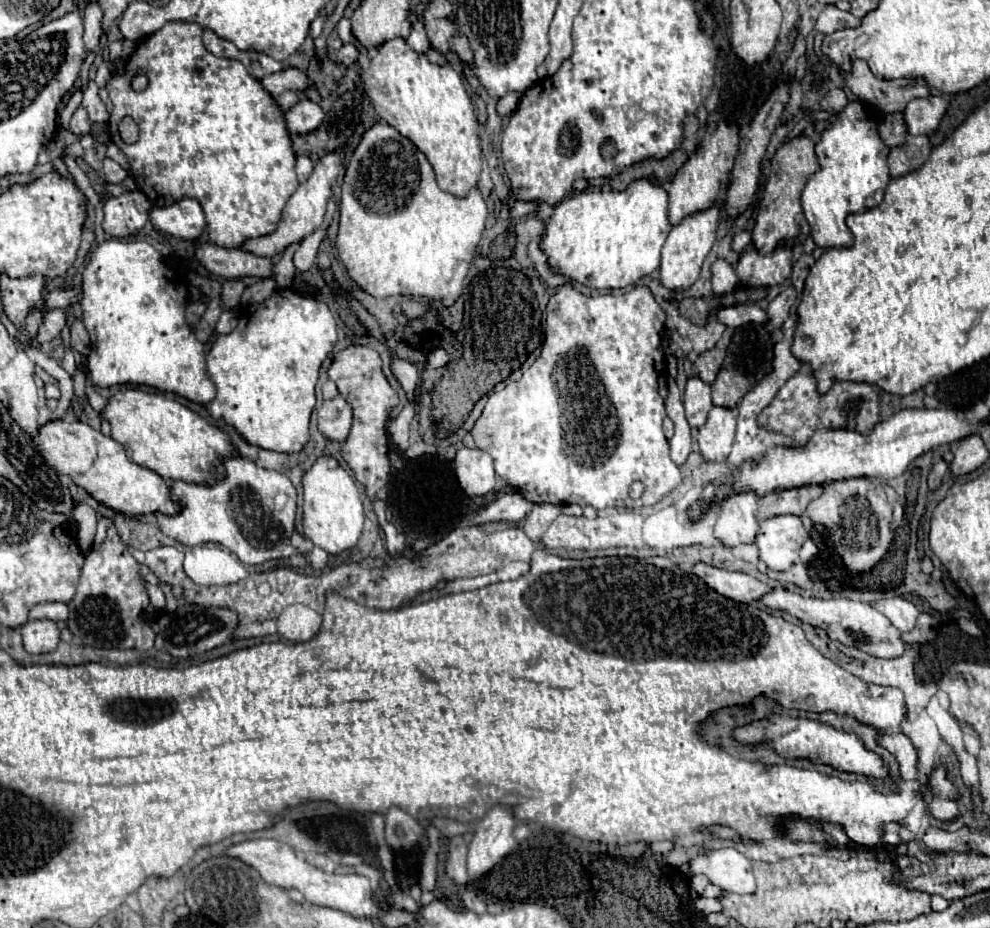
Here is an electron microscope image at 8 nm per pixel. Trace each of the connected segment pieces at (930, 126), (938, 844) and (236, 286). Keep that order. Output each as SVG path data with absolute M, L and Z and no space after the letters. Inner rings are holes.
M927 96L911 100L911 104L907 104L903 112L907 132L931 134L939 126L945 110L947 110L947 100L943 96Z
M929 826L923 834L923 844L929 850L953 850L953 852L971 852L969 842L965 842L965 836L969 834L969 828L963 826L957 832L947 832L935 826Z
M225 280L221 284L221 300L225 310L237 310L239 308L239 298L245 290L245 284L241 280Z

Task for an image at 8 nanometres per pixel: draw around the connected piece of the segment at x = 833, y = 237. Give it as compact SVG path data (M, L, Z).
M849 102L847 108L839 112L837 120L823 132L815 152L823 170L817 170L807 180L801 194L801 206L811 226L811 236L821 248L849 248L853 236L845 226L845 218L853 212L875 208L883 200L885 186L891 180L887 168L889 148L879 138L877 122L865 116L865 106Z

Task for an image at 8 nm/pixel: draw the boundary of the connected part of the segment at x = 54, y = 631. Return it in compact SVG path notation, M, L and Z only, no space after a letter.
M31 620L21 626L23 646L31 654L53 652L59 644L59 628L53 620Z

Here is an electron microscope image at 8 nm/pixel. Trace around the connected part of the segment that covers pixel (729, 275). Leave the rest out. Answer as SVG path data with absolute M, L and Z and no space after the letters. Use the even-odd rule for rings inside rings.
M715 260L711 266L711 286L715 294L727 294L733 292L737 284L737 272L735 268L725 260Z

